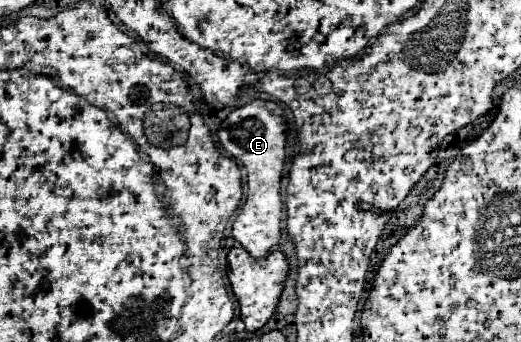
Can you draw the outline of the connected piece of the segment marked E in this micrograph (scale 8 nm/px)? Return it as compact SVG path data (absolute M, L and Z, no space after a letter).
M254 100L242 108L230 112L230 116L220 124L218 130L220 144L224 150L236 158L248 172L248 198L234 220L232 234L234 238L254 256L264 258L274 248L280 246L280 180L284 174L284 158L286 158L286 118L282 108L276 102Z

